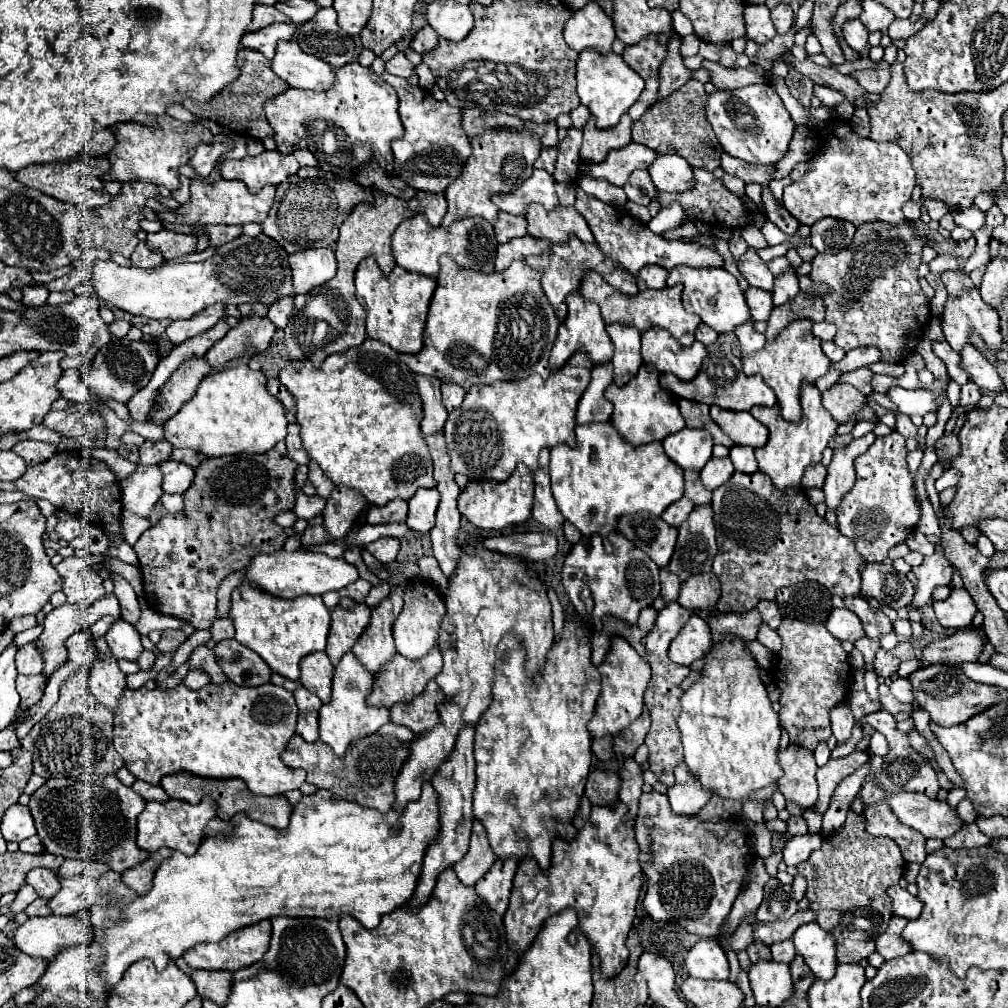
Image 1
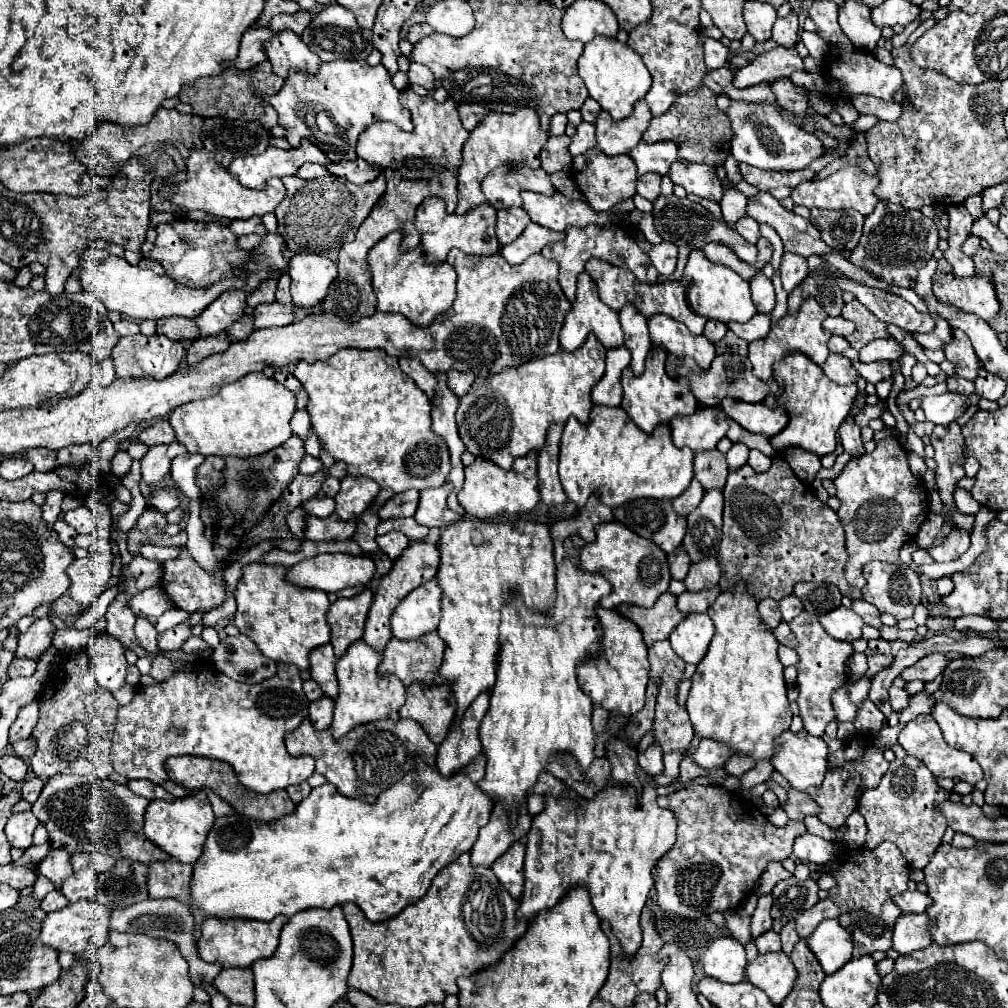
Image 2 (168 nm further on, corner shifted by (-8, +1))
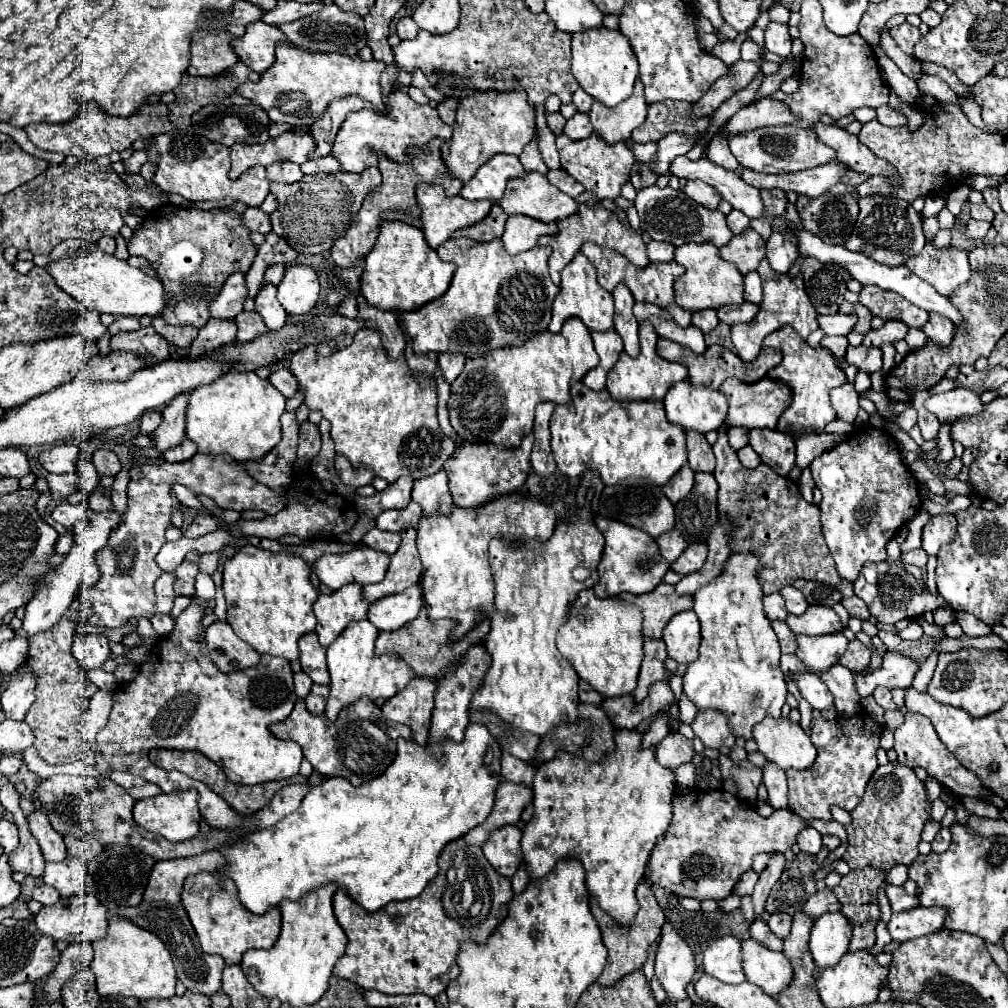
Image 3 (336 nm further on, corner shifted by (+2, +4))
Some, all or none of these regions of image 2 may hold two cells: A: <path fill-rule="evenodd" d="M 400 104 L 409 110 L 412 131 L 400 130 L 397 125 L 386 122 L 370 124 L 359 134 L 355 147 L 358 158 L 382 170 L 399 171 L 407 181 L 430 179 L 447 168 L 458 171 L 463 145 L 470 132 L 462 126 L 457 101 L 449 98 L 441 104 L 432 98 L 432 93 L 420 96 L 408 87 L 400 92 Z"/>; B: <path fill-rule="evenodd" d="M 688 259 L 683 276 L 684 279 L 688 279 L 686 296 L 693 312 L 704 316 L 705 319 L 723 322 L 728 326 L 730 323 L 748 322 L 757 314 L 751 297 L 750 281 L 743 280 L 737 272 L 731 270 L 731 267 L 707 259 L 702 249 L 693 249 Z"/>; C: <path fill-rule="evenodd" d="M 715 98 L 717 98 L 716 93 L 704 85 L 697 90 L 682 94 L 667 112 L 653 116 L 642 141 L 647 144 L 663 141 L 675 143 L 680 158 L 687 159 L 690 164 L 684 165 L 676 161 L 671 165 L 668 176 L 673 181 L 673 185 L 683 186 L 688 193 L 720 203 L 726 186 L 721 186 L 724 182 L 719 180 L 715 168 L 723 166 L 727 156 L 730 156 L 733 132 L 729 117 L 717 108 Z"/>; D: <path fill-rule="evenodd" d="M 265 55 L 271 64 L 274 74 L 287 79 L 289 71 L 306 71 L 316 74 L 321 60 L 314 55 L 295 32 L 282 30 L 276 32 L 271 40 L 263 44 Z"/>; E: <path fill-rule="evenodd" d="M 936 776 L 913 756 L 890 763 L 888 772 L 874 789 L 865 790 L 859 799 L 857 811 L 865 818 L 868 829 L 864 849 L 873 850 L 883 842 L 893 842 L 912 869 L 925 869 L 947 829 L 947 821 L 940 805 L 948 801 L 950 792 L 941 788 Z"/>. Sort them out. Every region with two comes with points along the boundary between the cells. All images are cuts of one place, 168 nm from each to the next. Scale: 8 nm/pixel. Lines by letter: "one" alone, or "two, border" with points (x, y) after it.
A: one
B: one
C: two, border (690, 163), (708, 163), (715, 167)
D: one
E: one

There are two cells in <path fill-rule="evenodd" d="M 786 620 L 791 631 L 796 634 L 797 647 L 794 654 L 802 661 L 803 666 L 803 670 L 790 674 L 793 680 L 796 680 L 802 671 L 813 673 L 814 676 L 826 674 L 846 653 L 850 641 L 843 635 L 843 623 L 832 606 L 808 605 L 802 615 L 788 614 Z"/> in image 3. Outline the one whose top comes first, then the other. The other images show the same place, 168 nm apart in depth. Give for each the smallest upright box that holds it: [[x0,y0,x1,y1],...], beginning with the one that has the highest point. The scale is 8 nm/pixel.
[[786,605,844,635],[791,632,850,680]]

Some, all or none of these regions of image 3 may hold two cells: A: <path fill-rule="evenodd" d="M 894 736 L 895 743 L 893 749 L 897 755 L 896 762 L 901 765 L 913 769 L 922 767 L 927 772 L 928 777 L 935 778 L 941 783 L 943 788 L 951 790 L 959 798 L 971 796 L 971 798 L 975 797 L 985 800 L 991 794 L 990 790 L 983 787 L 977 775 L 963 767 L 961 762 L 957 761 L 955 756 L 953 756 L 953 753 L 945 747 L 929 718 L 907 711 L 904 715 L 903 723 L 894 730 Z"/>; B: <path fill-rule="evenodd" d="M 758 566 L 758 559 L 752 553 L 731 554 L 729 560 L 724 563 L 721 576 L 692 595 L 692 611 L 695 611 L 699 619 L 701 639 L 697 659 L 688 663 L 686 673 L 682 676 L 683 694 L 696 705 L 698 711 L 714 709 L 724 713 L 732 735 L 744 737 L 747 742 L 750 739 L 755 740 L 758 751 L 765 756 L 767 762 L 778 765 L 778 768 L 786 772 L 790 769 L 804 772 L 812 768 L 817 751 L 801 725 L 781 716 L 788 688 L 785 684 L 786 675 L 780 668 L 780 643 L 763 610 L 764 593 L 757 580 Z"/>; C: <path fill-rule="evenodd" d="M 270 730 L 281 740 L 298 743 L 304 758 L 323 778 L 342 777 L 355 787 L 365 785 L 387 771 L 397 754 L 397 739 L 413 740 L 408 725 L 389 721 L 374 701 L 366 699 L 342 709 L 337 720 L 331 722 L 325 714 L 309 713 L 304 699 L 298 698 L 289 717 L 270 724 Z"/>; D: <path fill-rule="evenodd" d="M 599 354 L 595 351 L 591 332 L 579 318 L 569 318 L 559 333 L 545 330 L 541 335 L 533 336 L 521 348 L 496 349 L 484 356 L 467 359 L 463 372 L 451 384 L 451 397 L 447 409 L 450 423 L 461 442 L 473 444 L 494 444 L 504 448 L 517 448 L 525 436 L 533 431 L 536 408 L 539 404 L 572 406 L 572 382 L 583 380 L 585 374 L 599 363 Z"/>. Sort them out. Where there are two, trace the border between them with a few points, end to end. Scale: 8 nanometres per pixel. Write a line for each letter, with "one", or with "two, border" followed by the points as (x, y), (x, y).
A: one
B: two, border (781, 717), (774, 719), (767, 715), (757, 722), (751, 729), (753, 738)
C: one
D: one

